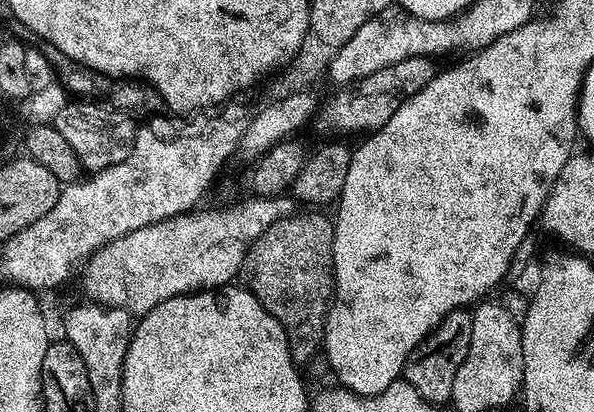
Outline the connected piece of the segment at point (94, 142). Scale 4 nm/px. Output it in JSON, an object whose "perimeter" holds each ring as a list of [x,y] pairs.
{"perimeter":[[[70,102],[52,117],[52,123],[56,130],[72,146],[76,158],[81,162],[87,173],[103,172],[108,166],[116,166],[132,154],[138,124],[133,120],[129,111],[119,111],[113,106],[101,108],[98,102]]]}

